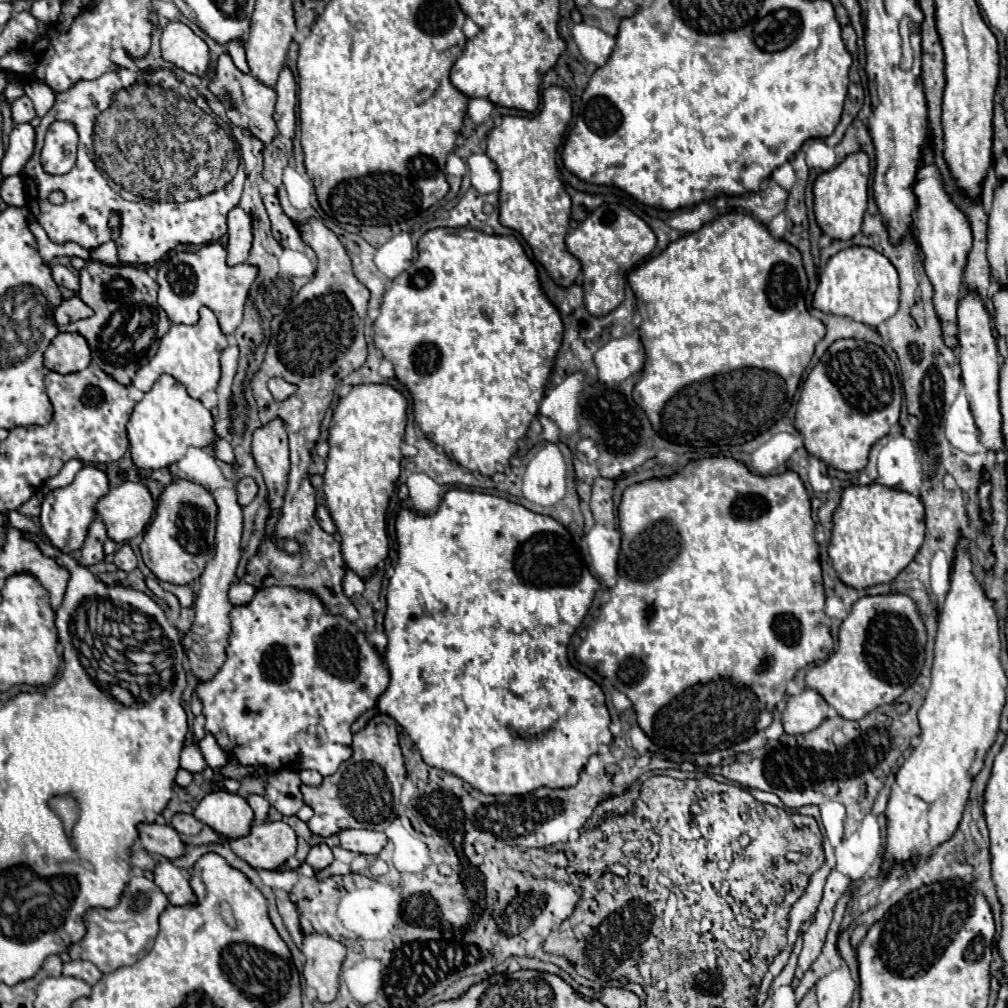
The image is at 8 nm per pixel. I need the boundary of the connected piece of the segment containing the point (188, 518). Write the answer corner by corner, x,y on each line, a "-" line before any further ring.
179,479
161,493
155,517
141,543
141,557
153,575
173,585
189,585
201,577
215,549
215,501
211,493
191,481

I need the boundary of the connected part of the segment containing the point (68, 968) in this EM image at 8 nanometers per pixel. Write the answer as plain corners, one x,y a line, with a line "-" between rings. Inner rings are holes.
69,961
69,963
65,963
63,965
63,975
83,979
89,985
95,985
103,977
103,973
93,963
87,963
87,961

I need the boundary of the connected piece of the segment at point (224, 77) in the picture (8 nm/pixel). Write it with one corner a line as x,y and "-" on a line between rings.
221,55
213,73
213,79
209,83
211,93
225,105
229,121
239,129
249,129
257,139
261,139
265,145
269,145
277,135
277,123
273,119
275,113
275,91
263,83
259,83
253,75
243,75
239,69
235,69
229,55

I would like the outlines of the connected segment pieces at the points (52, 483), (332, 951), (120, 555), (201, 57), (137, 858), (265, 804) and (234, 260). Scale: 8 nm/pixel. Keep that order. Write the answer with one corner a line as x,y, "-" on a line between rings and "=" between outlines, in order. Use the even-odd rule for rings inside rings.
71,459
71,461
67,461
67,463
63,465
63,469
59,471
59,475
51,477
51,479
41,487
41,491
43,491
43,493
49,493
49,491
53,491
53,489
67,487
67,485
71,483
71,479
75,477
75,473
77,473
83,465
85,465
85,463
79,461
79,459
=
307,935
301,947
305,955
305,983
317,991
321,1003
335,1001
339,993
339,973
345,961
345,947
327,935
=
123,543
117,551
115,551
115,559
113,559
113,563
121,569
121,571
133,571
135,567
137,567
137,557
135,557
135,553
133,553
133,549
127,545
127,543
=
171,21
161,35
161,53
167,61
179,69
197,77
207,77
209,71
209,49
201,37
197,37
185,23
=
135,851
135,853
131,853
131,863
141,867
141,869
147,869
147,871
153,871
155,865
157,865
157,861
147,851
=
251,795
249,799
249,805
251,805
251,809
253,809
253,813
255,813
255,821
265,821
265,817
267,817
267,811
269,811
269,801
265,799
265,797
261,797
261,795
=
235,207
229,213
229,243
227,243
227,265
239,265
249,257
251,251
251,217

